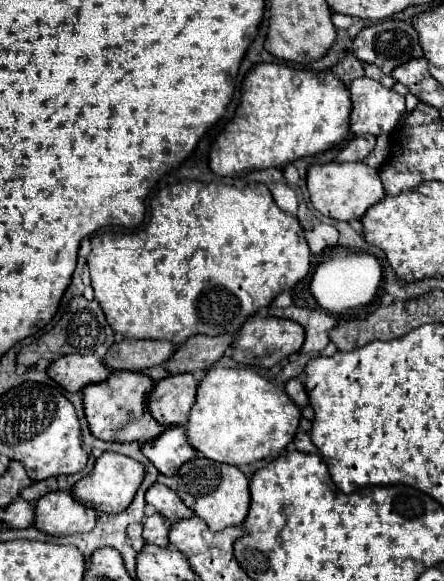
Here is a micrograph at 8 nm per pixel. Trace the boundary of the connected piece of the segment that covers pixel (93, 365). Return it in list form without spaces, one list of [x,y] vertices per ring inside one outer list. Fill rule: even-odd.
[[[63,355],[49,365],[47,375],[69,393],[79,393],[91,383],[105,381],[111,371],[97,355]]]

